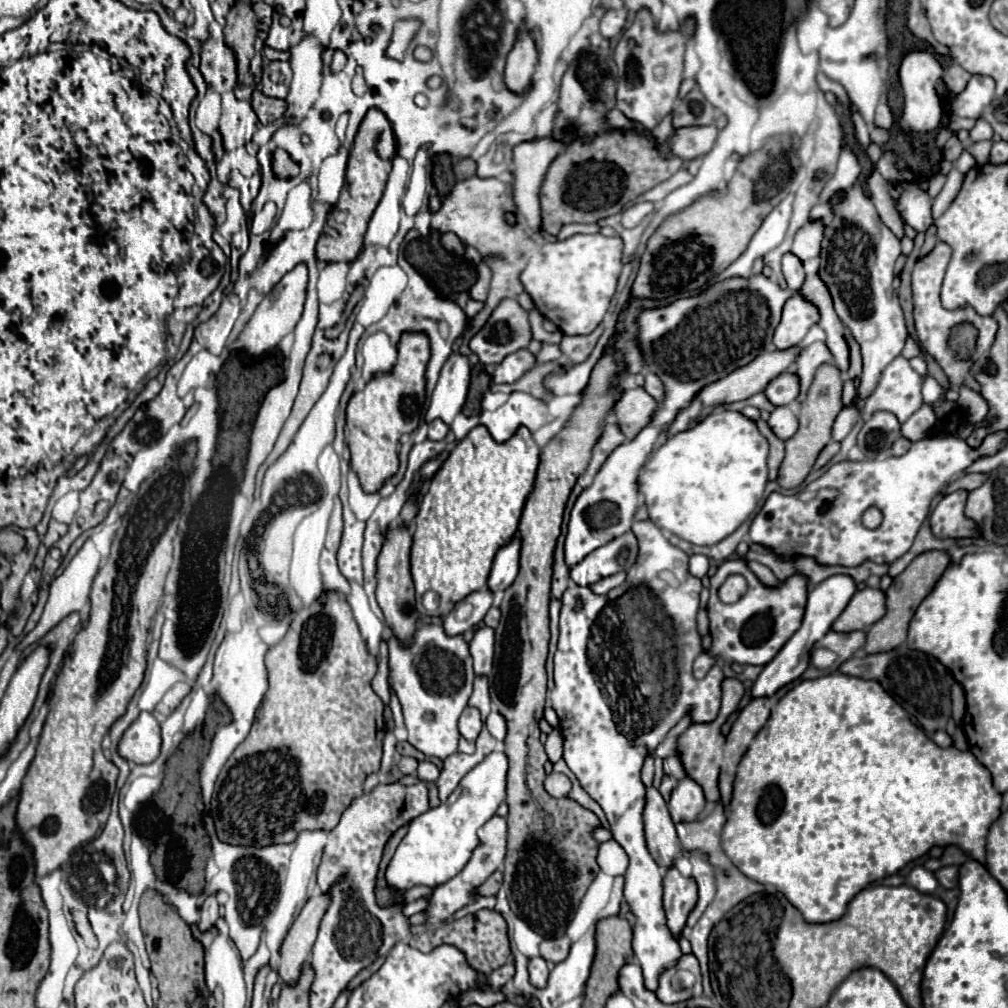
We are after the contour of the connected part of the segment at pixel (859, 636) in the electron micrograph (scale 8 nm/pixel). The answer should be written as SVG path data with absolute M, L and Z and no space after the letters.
M828 631L816 645L830 649L838 655L836 665L838 667L842 661L850 659L854 655L854 651L858 651L866 641L866 633L864 631L852 631L852 633L836 633L836 631Z

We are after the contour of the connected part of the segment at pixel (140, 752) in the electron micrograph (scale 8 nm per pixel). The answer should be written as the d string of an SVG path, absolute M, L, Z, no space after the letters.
M142 711L140 717L124 731L118 753L130 763L152 763L160 753L160 723L154 713Z

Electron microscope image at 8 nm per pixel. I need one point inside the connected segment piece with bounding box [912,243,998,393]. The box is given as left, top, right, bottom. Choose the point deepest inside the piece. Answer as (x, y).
(937, 329)

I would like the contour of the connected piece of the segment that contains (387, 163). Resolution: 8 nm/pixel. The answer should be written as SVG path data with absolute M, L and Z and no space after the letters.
M370 109L362 119L354 145L350 149L346 181L340 191L340 199L328 213L326 233L318 239L320 261L352 261L360 253L368 221L382 197L394 155L396 155L396 137L388 117L380 109Z

